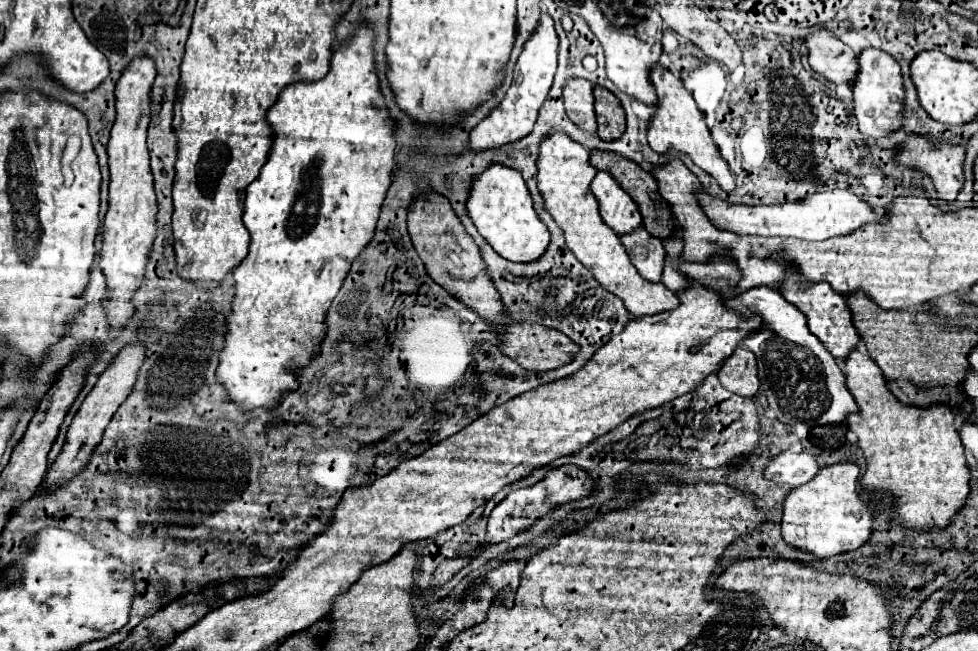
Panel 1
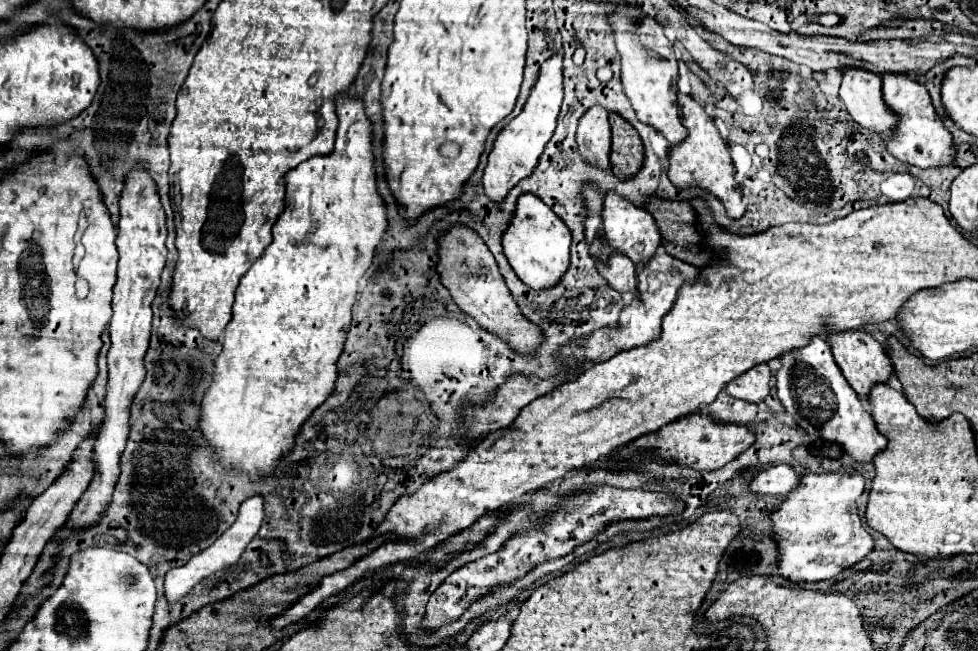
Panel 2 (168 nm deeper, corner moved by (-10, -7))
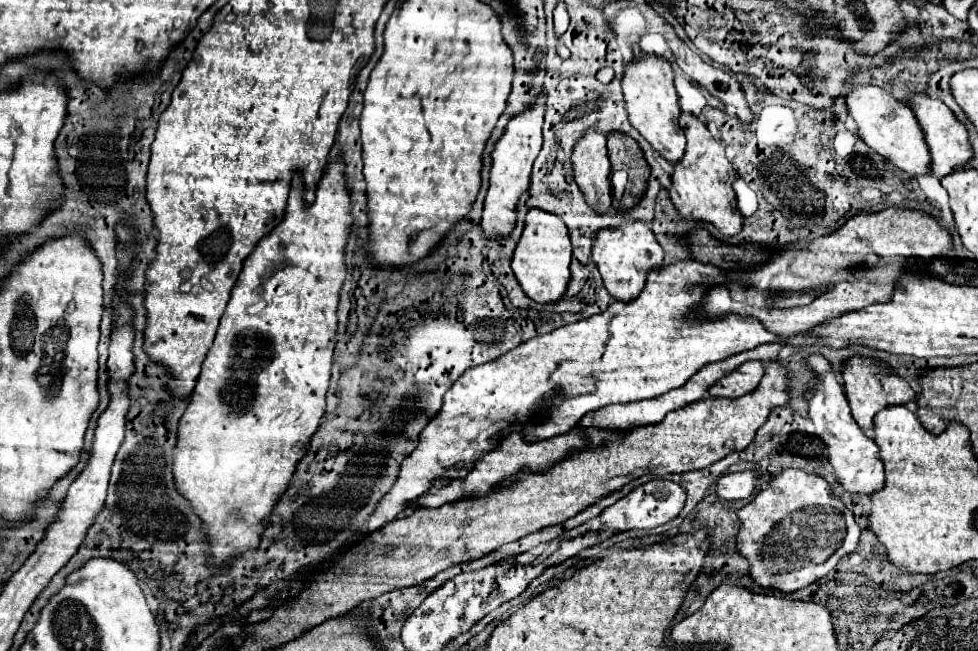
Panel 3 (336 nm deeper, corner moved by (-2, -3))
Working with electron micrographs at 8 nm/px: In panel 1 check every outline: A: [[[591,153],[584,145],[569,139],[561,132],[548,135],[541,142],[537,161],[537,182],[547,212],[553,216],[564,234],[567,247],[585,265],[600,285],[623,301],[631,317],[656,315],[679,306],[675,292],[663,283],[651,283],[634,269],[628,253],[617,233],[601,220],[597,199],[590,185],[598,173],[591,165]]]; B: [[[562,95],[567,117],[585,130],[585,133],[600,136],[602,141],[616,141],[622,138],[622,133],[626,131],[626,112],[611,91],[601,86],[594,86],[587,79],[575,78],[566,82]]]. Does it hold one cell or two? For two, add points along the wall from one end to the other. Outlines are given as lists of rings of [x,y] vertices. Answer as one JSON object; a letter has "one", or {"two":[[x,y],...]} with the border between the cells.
{"A":"one","B":{"two":[[594,86],[593,108],[597,123],[597,135]]}}

